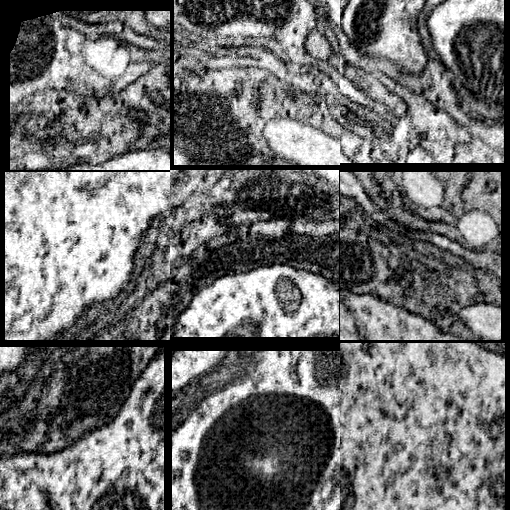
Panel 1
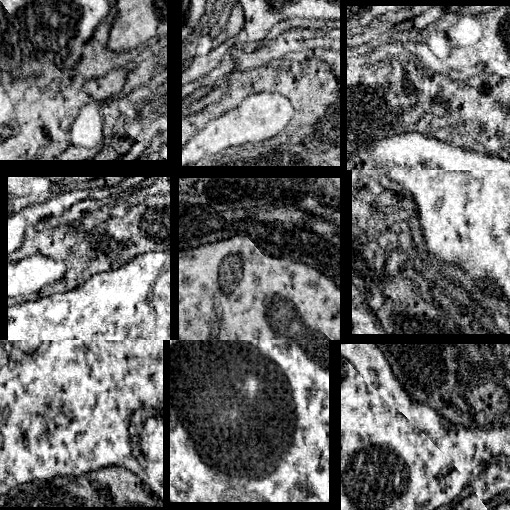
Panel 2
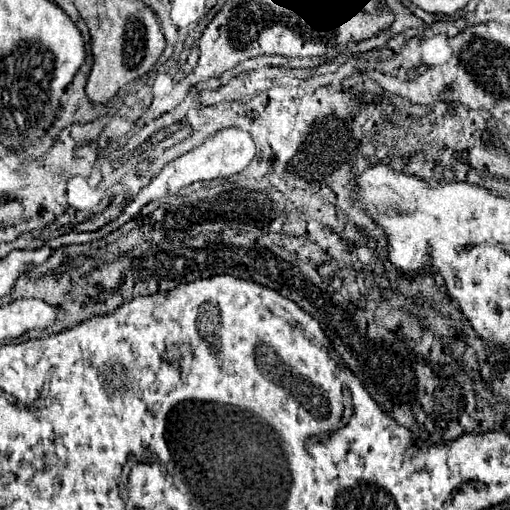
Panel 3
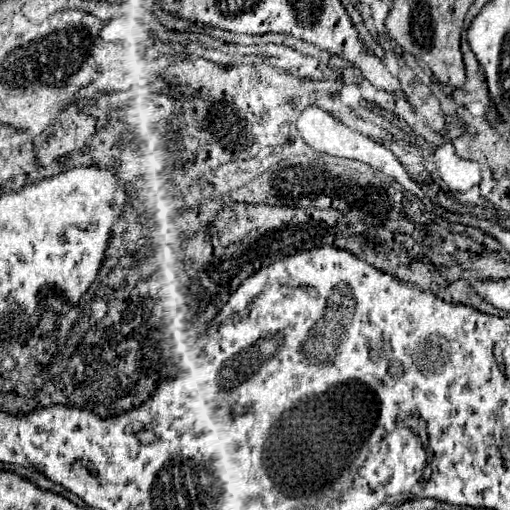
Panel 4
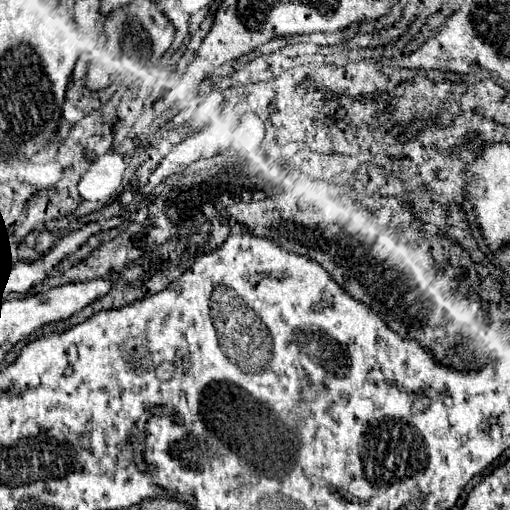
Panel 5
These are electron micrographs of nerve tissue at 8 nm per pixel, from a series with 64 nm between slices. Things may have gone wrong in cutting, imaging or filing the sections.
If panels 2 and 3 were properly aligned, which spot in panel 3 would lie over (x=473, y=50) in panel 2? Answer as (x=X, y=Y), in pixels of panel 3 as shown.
(x=440, y=78)

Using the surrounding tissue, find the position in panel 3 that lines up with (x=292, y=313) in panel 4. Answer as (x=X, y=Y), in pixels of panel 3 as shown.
(x=254, y=334)

